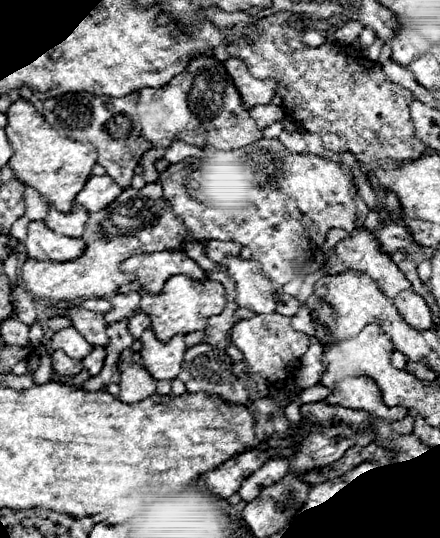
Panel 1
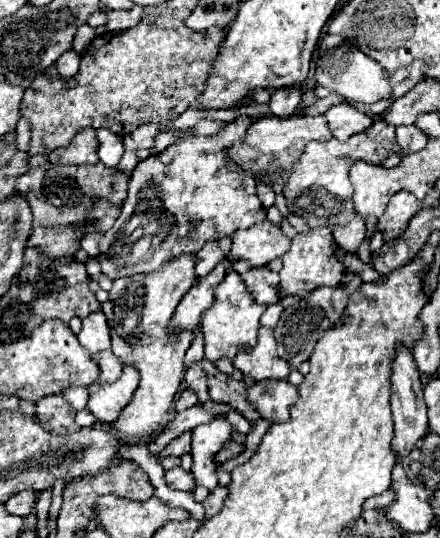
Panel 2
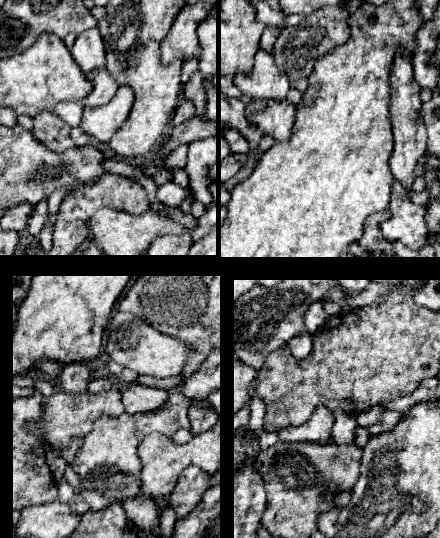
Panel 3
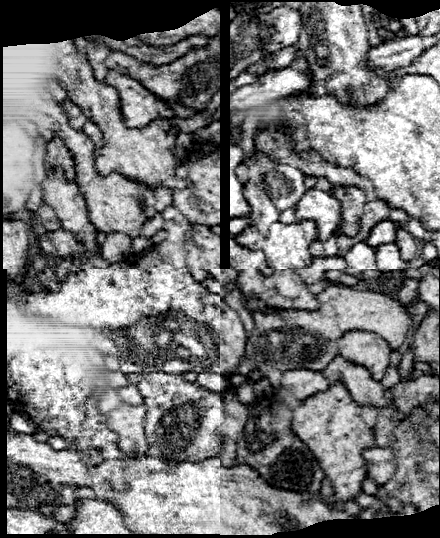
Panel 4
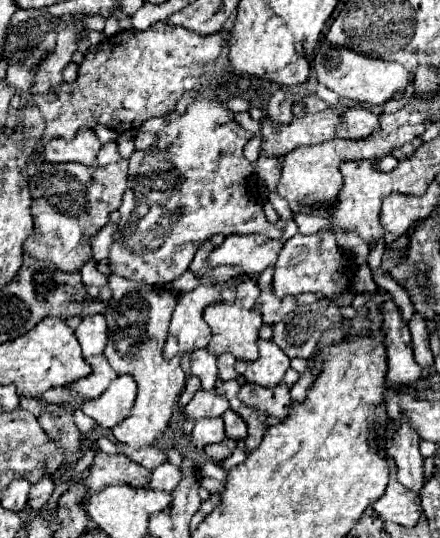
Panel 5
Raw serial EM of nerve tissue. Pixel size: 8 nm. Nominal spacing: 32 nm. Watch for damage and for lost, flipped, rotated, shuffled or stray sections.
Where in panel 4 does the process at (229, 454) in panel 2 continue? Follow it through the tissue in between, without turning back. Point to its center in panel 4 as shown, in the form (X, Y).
(407, 242)

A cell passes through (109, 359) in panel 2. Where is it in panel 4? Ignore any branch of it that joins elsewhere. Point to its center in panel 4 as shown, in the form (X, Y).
(367, 391)

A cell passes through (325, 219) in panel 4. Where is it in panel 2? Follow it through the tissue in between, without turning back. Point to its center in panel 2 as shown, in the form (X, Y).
(261, 363)

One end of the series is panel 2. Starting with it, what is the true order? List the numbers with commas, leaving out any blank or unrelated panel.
2, 3, 1, 5, 4

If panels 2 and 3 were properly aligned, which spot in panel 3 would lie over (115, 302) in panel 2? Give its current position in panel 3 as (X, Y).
(111, 18)

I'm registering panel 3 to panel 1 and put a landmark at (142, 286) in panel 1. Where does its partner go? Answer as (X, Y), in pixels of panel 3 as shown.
(191, 61)

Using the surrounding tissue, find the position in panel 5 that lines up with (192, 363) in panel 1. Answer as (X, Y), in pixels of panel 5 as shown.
(287, 341)

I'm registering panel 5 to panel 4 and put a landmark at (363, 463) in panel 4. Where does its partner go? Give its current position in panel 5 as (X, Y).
(3, 382)

